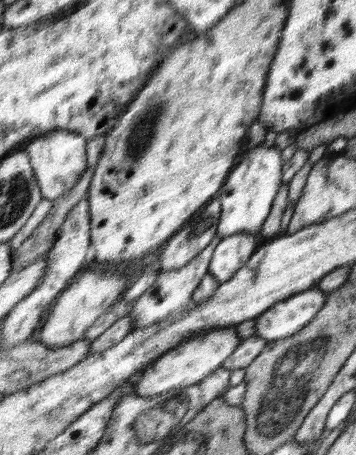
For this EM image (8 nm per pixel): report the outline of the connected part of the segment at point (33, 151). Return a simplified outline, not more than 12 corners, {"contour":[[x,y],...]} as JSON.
{"contour":[[50,131],[24,148],[43,198],[68,194],[86,170],[86,138]]}

